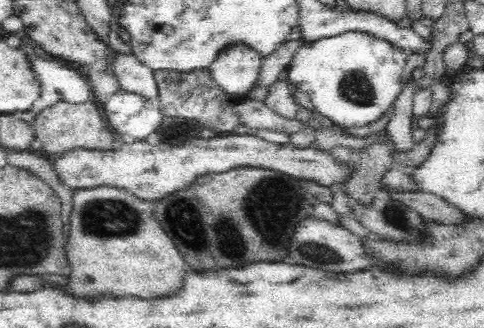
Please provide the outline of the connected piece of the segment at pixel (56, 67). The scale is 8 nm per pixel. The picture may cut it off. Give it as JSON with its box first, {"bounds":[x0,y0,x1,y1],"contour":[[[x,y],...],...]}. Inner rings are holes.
{"bounds":[16,30,92,124],"contour":[[[17,30],[16,36],[22,40],[22,46],[24,50],[30,54],[32,58],[32,66],[40,78],[40,83],[42,83],[42,90],[40,90],[40,98],[34,102],[34,106],[22,114],[21,119],[24,120],[27,124],[32,124],[35,120],[35,117],[43,108],[48,108],[49,106],[54,106],[58,102],[69,102],[74,104],[80,104],[86,101],[90,101],[90,91],[92,91],[92,85],[86,81],[87,76],[84,71],[77,71],[69,63],[66,63],[60,57],[54,57],[53,55],[48,54],[41,46],[30,38],[28,38],[26,31]]]}

